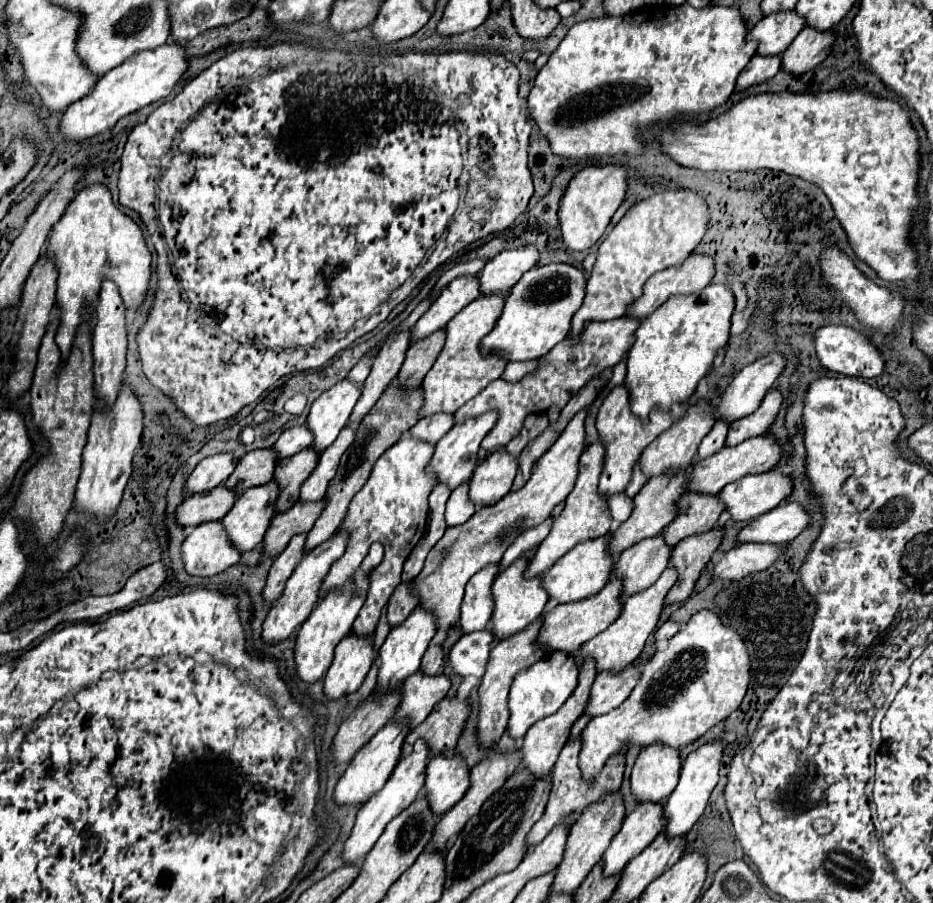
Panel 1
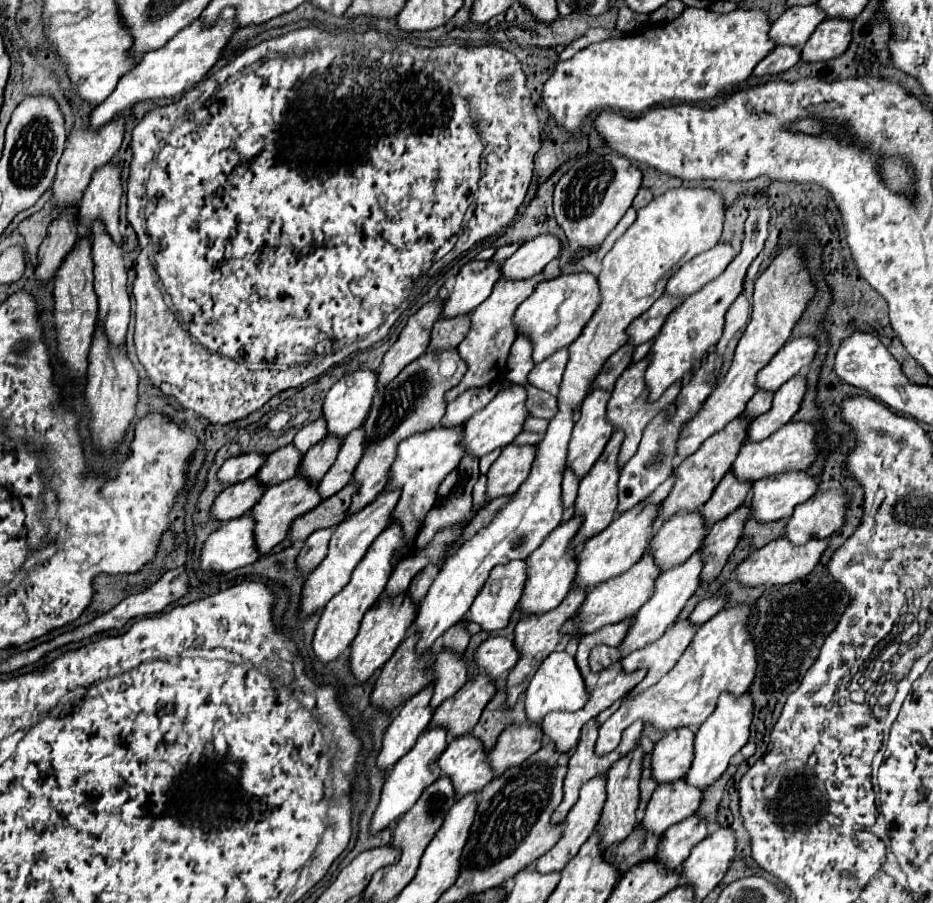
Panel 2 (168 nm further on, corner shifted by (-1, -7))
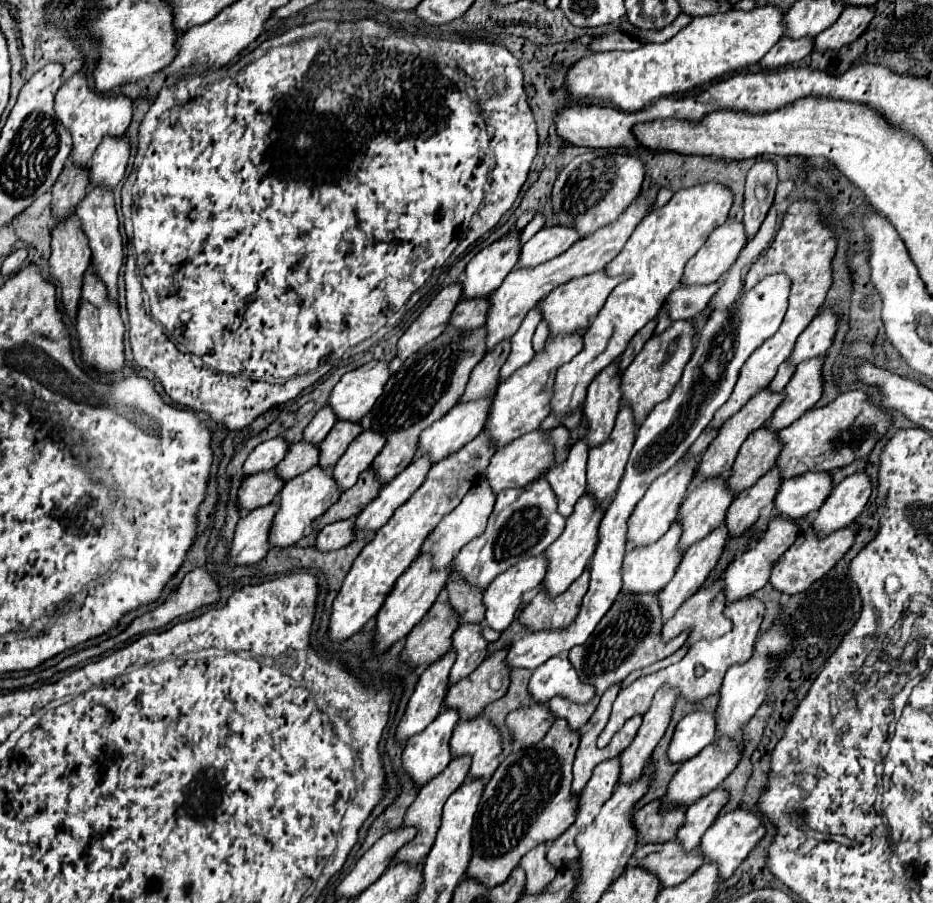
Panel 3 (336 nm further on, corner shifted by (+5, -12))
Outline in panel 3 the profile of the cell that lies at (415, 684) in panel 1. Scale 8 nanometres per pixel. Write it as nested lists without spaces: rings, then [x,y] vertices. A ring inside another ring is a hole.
[[[481,624],[475,626],[459,626],[459,630],[453,634],[451,648],[457,652],[457,660],[451,670],[449,686],[471,674],[487,656],[487,642],[481,636]]]

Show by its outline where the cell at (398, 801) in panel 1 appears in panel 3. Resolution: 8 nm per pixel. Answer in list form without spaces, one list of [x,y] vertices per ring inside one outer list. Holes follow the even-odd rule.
[[[443,708],[441,714],[423,732],[419,732],[419,736],[411,736],[405,742],[403,766],[417,786],[427,784],[451,762],[449,740],[457,722],[459,710]]]

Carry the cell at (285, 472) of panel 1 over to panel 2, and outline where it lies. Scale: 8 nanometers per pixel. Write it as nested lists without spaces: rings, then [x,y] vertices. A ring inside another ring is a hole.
[[[327,435],[325,439],[319,441],[319,445],[315,445],[313,449],[309,449],[303,455],[303,461],[299,465],[299,475],[303,475],[305,479],[311,481],[311,485],[319,483],[321,477],[329,471],[329,467],[333,465],[337,451],[339,451],[341,439]]]

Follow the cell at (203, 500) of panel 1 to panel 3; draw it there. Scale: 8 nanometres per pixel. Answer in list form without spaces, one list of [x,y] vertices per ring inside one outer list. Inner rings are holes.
[[[275,470],[251,474],[243,480],[239,488],[237,506],[241,510],[255,510],[259,506],[267,506],[279,496],[279,490],[283,490],[283,486],[285,482],[277,476]]]

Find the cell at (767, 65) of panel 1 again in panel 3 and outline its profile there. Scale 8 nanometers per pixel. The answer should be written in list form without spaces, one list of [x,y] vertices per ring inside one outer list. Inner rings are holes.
[[[783,36],[761,60],[761,66],[763,68],[781,68],[781,66],[787,66],[787,64],[795,64],[799,62],[801,58],[809,56],[813,52],[813,38],[801,38],[801,40],[795,40],[795,38],[787,38]]]

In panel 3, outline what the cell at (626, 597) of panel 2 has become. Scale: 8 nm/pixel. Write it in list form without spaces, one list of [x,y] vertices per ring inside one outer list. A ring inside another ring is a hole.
[[[673,522],[673,526],[653,544],[637,546],[635,550],[627,552],[623,562],[623,592],[659,592],[671,576],[675,576],[675,570],[679,568],[679,562],[683,558],[683,550],[679,550],[679,538],[681,538],[681,522]]]

